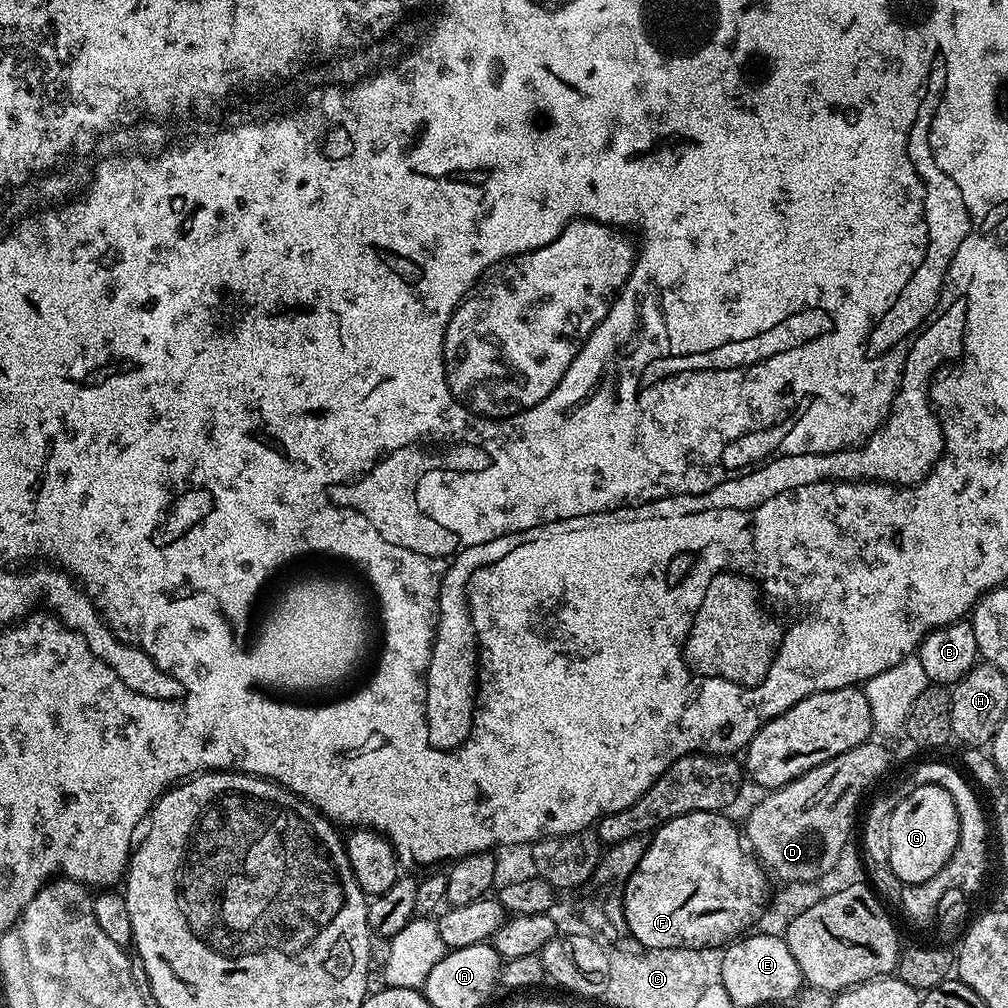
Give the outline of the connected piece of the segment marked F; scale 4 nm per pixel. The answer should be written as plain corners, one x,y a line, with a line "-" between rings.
682,814
656,829
646,854
642,854
642,862
630,874
624,891
628,929
632,931
633,941
644,944
645,949
719,949
743,937
757,923
770,900
768,884
769,877
755,855
746,851
741,829
728,814

